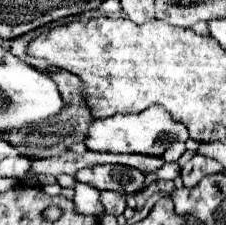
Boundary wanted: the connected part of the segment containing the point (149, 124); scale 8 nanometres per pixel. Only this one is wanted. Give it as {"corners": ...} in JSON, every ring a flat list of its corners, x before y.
{"corners":[[152,105,150,109,136,115,114,115,108,119,92,121,84,145,90,151,98,153,142,153,142,155,162,157,164,149,172,141,186,141,186,139,188,139,188,129,176,123,160,105]]}

